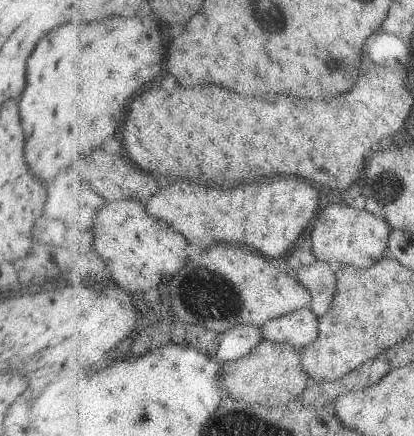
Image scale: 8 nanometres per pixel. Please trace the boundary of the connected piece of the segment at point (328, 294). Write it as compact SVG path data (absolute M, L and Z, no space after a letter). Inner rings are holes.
M319 261L308 267L303 267L299 280L314 294L312 309L317 316L324 317L334 306L337 296L338 273L333 272L331 263Z

